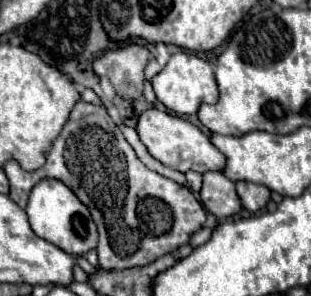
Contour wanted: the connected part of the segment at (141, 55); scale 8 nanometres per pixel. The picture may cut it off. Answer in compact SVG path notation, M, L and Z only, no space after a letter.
M127 44L117 50L103 50L93 70L97 76L109 76L117 94L127 100L137 100L143 94L143 70L149 62L151 52L141 44Z

